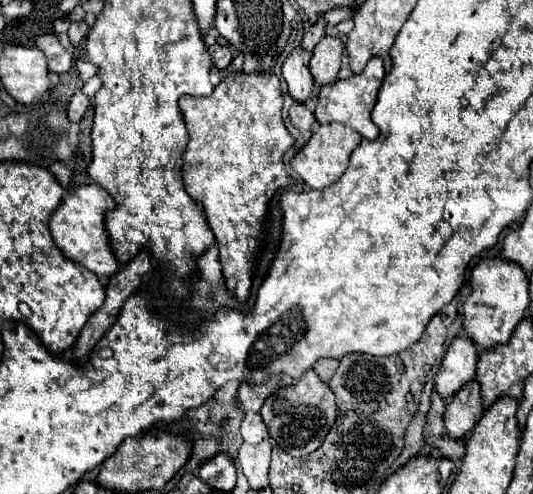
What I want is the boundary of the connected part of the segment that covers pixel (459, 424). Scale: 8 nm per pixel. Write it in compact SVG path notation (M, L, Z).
M469 381L465 389L453 395L453 399L445 409L443 421L445 421L447 435L455 441L465 441L467 435L477 425L477 421L481 419L481 415L483 415L483 405L481 405L479 383Z

